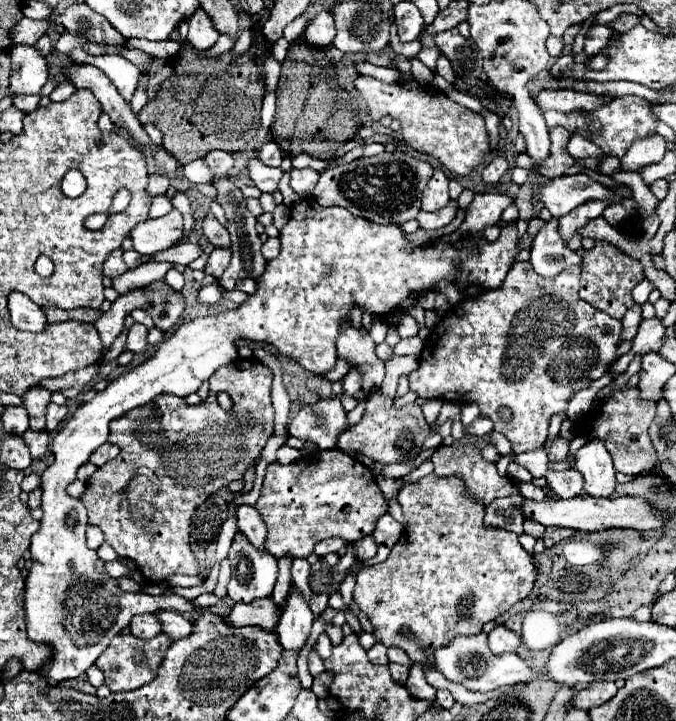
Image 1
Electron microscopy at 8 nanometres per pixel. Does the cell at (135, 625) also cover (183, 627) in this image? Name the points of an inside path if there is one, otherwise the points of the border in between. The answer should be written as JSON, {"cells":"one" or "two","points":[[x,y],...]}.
{"cells":"two","points":[[154,614],[155,617],[158,619],[160,626],[162,626],[162,632]]}

